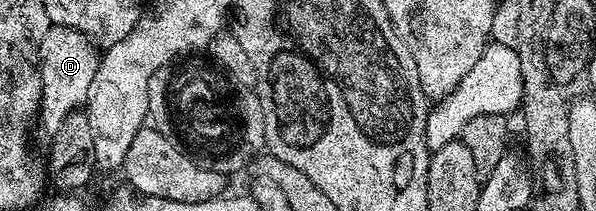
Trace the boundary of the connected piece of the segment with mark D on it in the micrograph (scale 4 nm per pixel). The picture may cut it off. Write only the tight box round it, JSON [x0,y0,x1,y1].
[37,25,99,136]

